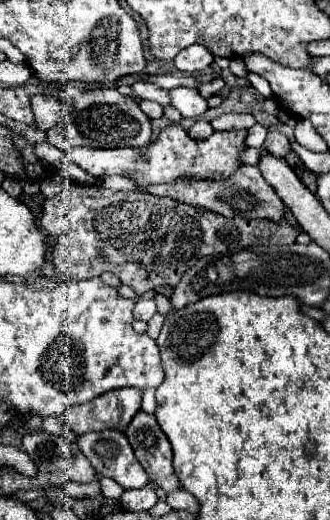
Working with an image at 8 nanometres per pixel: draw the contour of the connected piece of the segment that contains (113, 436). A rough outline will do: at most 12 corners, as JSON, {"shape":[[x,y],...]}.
{"shape":[[105,429],[77,439],[101,477],[123,489],[149,483],[127,437]]}

